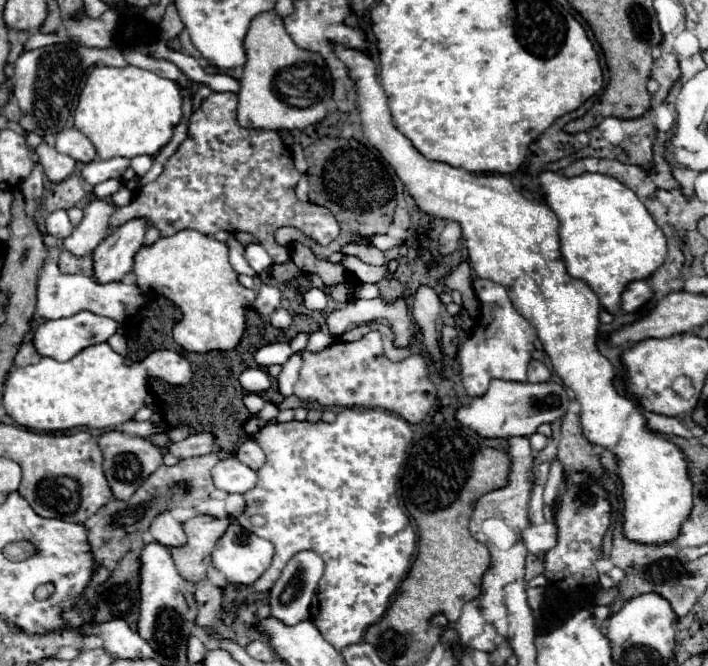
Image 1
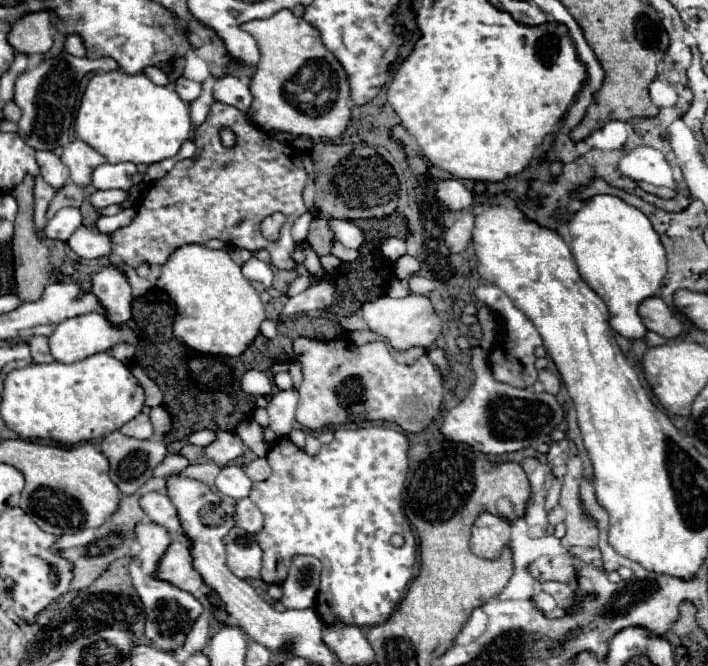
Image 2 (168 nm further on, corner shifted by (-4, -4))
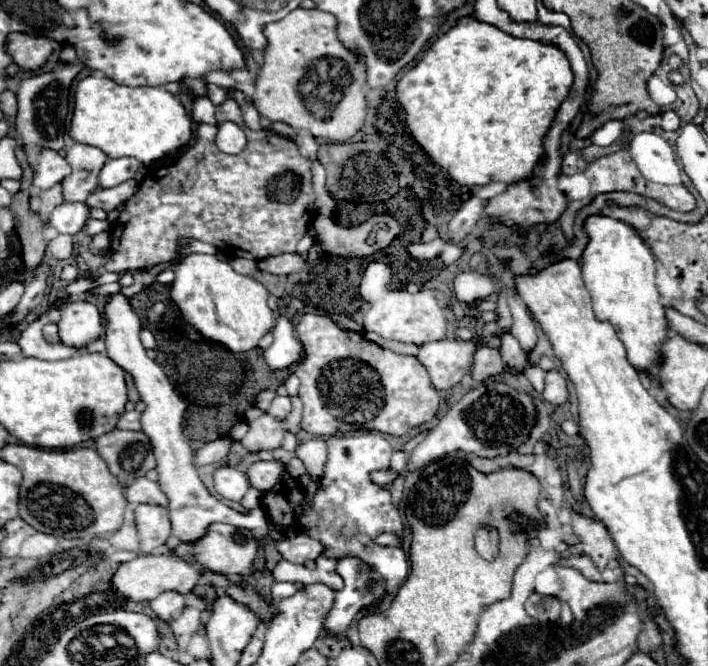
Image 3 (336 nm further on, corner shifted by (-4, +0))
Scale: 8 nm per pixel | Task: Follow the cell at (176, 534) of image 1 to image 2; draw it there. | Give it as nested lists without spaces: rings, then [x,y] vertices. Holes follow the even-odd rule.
[[[146,493],[140,497],[140,507],[146,513],[146,517],[154,523],[160,523],[162,527],[168,527],[170,533],[180,531],[180,521],[176,515],[176,507],[164,493]]]

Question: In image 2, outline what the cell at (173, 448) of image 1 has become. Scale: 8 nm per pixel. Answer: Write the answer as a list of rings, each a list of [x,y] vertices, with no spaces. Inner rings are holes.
[[[218,431],[216,441],[212,445],[206,447],[206,455],[218,463],[218,465],[228,465],[230,461],[238,459],[240,455],[244,455],[248,451],[248,447],[244,445],[244,441],[236,435],[236,433],[228,433],[228,431]]]

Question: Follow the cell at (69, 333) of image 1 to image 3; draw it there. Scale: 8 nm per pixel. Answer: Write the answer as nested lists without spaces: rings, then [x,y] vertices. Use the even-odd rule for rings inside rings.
[[[88,301],[70,303],[62,311],[62,319],[58,323],[60,341],[66,347],[80,347],[80,351],[96,341],[102,335],[102,329],[100,311]]]

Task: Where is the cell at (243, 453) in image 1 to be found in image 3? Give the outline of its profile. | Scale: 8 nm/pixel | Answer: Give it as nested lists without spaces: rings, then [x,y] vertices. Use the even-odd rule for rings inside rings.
[[[256,461],[248,469],[250,485],[264,493],[276,485],[282,469],[284,469],[284,465],[280,461]]]

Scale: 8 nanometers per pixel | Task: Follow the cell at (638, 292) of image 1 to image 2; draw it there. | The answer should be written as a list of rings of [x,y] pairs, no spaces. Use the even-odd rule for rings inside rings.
[[[650,297],[640,305],[640,317],[644,319],[644,325],[666,337],[666,339],[676,339],[684,335],[684,323],[672,313],[672,309],[660,299],[660,297]]]

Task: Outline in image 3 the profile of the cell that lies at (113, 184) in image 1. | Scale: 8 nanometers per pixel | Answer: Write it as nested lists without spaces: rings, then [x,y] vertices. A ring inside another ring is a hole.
[[[134,179],[124,181],[116,187],[110,187],[110,189],[98,189],[86,199],[86,205],[100,207],[104,211],[112,211],[112,209],[120,207],[124,201],[128,201],[136,193],[136,189],[138,189],[138,181],[134,181]]]

